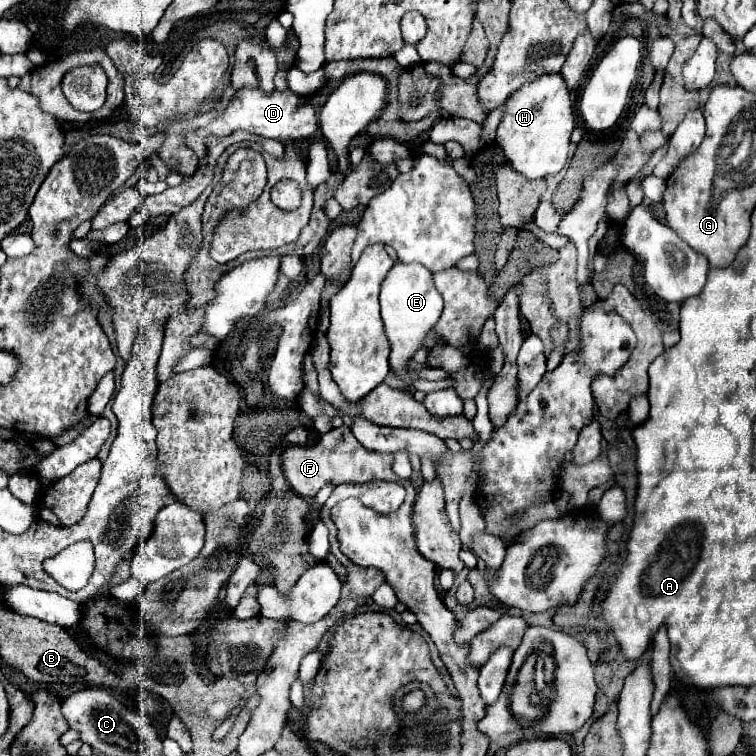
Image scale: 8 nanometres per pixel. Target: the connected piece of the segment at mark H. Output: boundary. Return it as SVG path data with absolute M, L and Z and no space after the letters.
M558 73L522 85L504 101L504 113L498 123L494 143L514 171L528 179L544 179L562 171L566 165L570 135L574 127L576 119L572 111L572 99L566 83L562 81L562 75Z

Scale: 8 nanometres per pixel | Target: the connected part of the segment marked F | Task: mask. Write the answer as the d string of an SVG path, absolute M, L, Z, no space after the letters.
M346 425L328 431L314 447L288 447L282 455L282 469L292 489L306 499L312 499L326 483L366 483L372 479L400 481L392 471L392 453L376 453L362 447Z

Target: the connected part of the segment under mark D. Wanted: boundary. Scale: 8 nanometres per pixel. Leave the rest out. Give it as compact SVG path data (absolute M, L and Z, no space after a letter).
M242 87L232 97L230 105L210 125L200 129L210 129L210 133L232 133L234 129L246 129L264 137L278 137L282 143L286 143L288 137L314 137L318 129L318 117L312 105L304 97L290 93L290 89L264 93L258 87Z

